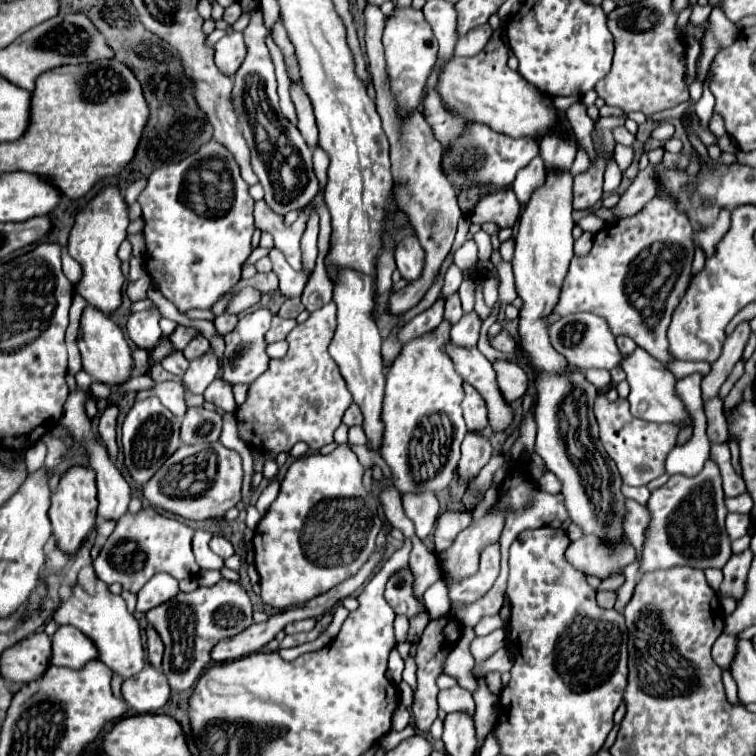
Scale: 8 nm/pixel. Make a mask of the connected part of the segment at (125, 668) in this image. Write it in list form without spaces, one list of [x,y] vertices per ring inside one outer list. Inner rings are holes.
[[[97,580],[97,594],[87,596],[87,592],[75,584],[73,594],[59,604],[59,608],[53,614],[53,620],[59,626],[71,624],[85,632],[95,646],[99,648],[99,660],[105,662],[115,674],[119,674],[123,680],[129,680],[137,676],[143,666],[145,666],[145,652],[141,646],[141,634],[139,634],[139,624],[133,618],[133,614],[127,612],[125,600],[121,596],[115,596],[109,592],[109,586]]]

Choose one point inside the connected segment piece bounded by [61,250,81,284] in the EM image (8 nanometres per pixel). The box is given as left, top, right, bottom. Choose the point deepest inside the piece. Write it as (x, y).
(71, 267)

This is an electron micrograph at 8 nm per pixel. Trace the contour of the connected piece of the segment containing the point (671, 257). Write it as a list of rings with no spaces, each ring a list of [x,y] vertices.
[[[663,198],[651,200],[643,212],[607,224],[593,236],[593,248],[587,256],[573,256],[561,298],[555,308],[557,316],[575,312],[595,312],[603,316],[615,336],[625,334],[669,366],[675,358],[669,352],[667,328],[671,314],[683,298],[693,262],[693,228],[687,216]]]

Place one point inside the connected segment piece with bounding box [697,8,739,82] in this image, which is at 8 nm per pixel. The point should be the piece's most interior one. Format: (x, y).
(720, 33)

